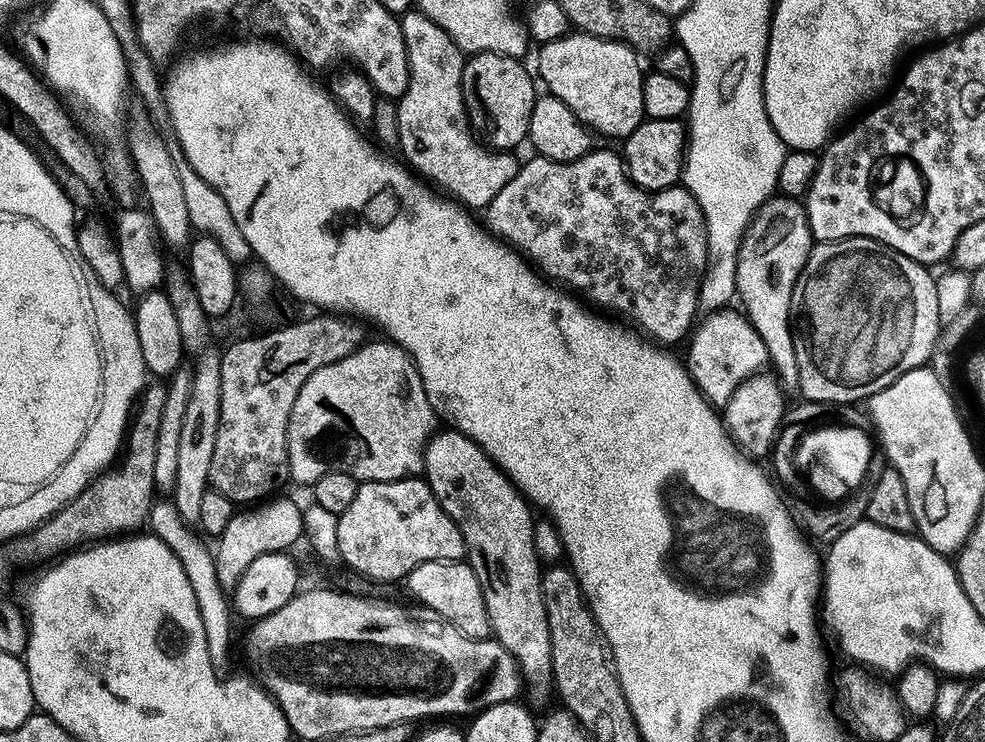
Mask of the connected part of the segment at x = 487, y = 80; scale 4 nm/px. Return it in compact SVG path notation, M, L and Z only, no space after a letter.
M474 52L465 59L462 70L464 107L470 113L473 129L493 150L516 150L520 143L528 140L530 116L538 90L534 76L532 81L531 74L524 69L524 62L523 59L497 52Z

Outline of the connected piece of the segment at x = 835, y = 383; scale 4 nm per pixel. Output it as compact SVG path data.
M851 236L848 240L829 240L817 243L808 256L804 275L798 278L796 289L792 295L792 318L790 321L793 330L794 350L800 350L810 358L810 364L798 364L798 378L800 379L798 392L799 395L805 396L806 401L828 406L831 404L852 406L855 405L855 400L867 401L868 397L880 391L879 385L872 384L872 380L876 380L876 376L888 376L888 372L892 372L892 368L896 368L896 360L900 360L900 352L904 352L904 344L908 344L908 332L912 332L912 300L908 300L908 284L904 284L904 280L900 280L900 276L896 276L896 272L892 272L892 264L896 264L896 260L889 258L880 260L881 255L872 255L873 253L885 253L888 250L886 245L879 244L877 240L871 240L865 236Z

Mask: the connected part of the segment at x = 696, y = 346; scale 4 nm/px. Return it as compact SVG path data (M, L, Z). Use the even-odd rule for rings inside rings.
M725 306L717 312L709 312L699 321L691 333L688 344L688 360L686 367L689 376L696 384L698 391L705 396L709 404L724 406L740 383L759 373L769 363L768 351L762 338L754 330L752 323L743 311L731 312Z

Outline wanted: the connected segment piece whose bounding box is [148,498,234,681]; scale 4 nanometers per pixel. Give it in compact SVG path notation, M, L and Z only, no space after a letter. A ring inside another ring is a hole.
M157 499L149 512L149 529L153 535L166 542L173 554L182 562L186 570L190 586L194 589L195 601L202 617L203 630L206 633L207 653L210 657L211 670L219 680L225 681L231 677L230 672L230 638L232 636L232 606L227 593L219 586L215 572L215 555L206 548L206 543L181 517L177 514L176 505L169 499Z

